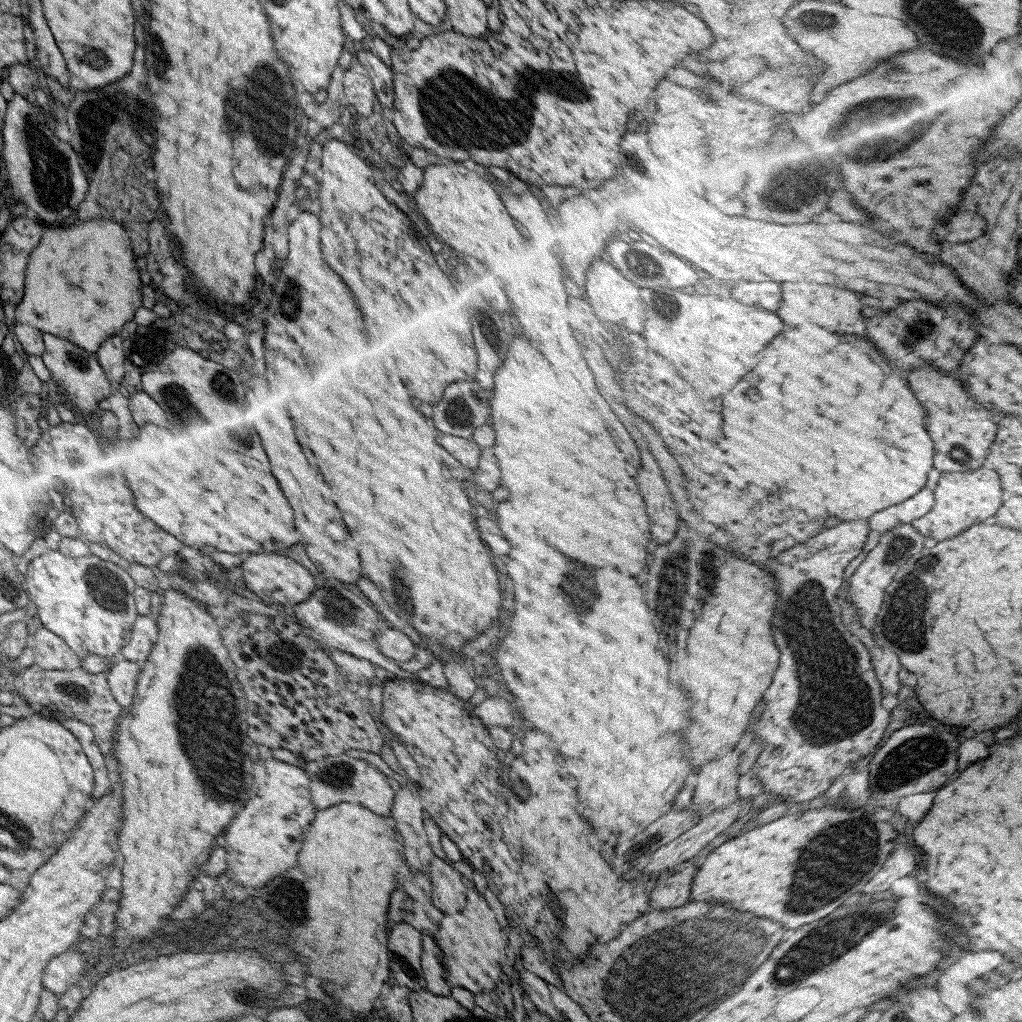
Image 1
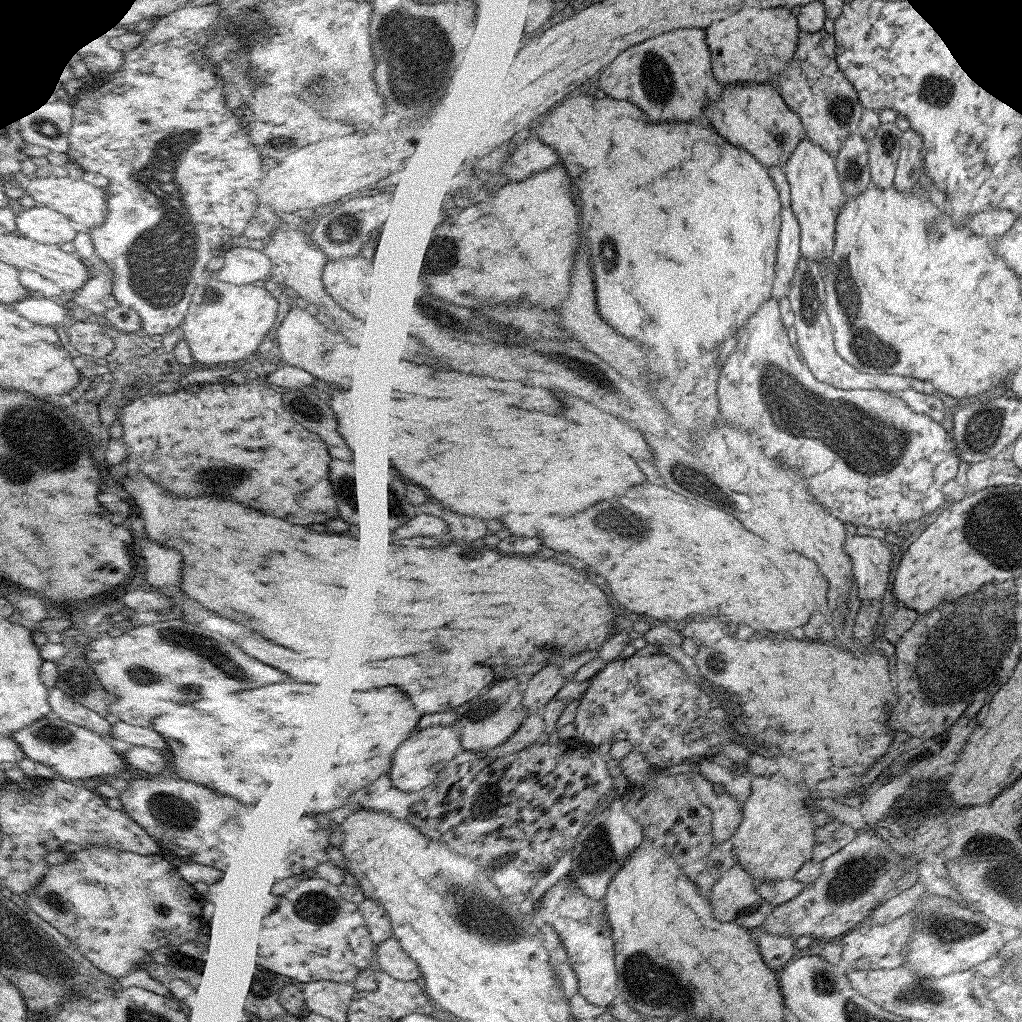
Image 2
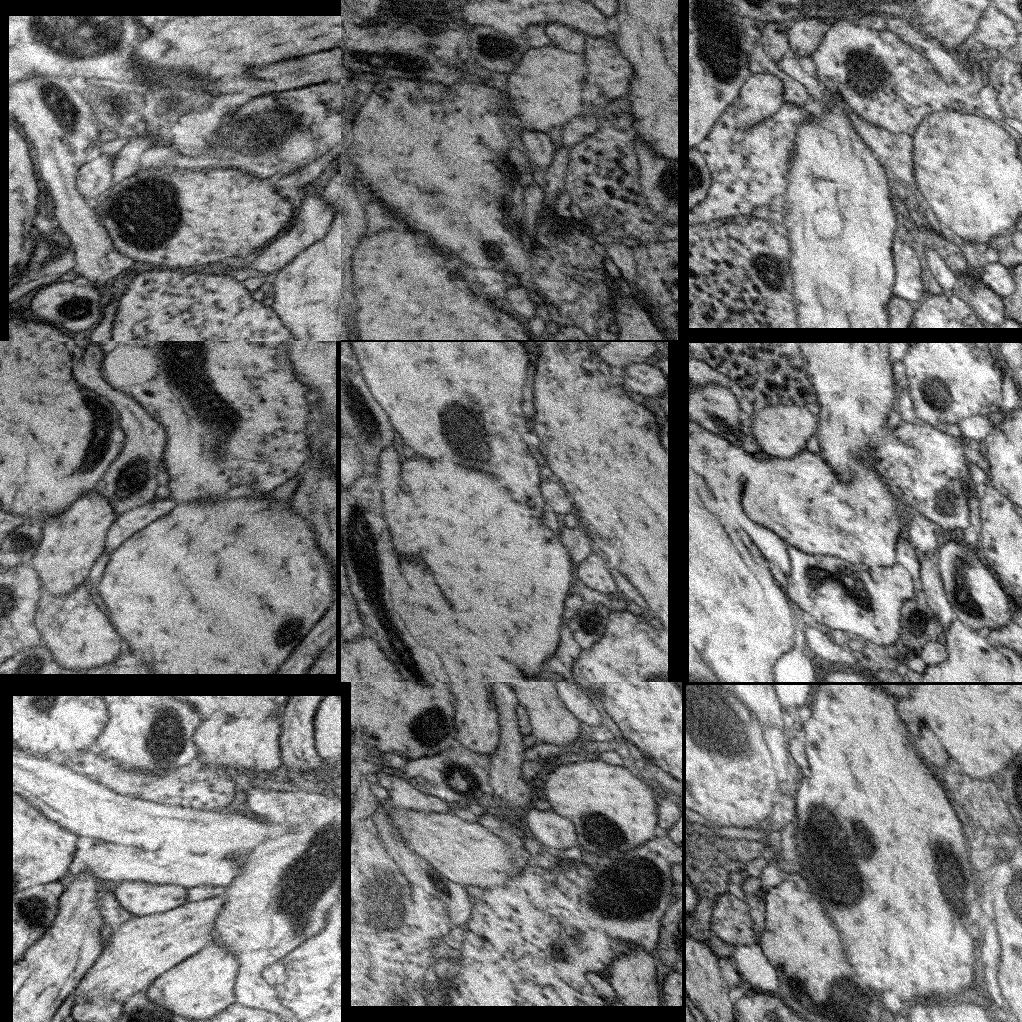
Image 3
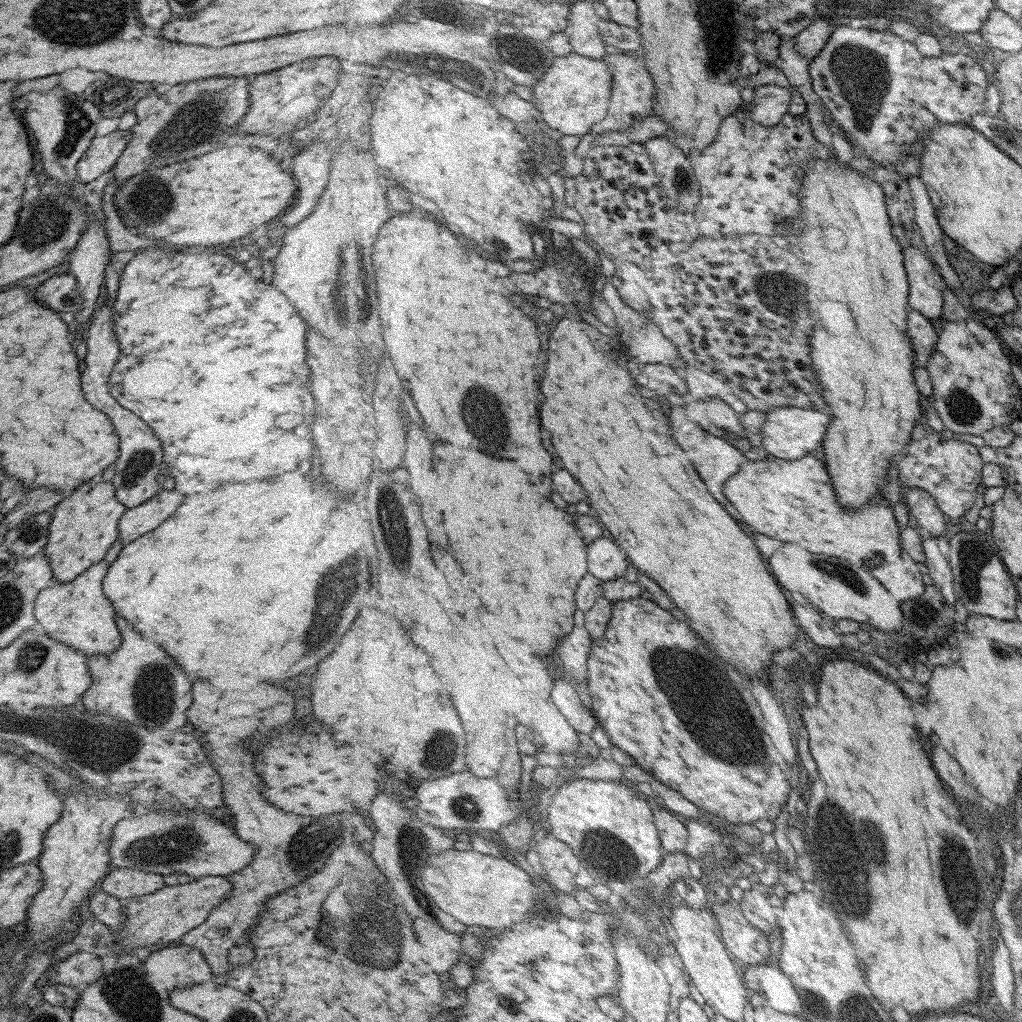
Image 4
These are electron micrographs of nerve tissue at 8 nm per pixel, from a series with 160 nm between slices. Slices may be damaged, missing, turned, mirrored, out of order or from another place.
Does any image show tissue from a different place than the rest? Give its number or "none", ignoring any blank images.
none

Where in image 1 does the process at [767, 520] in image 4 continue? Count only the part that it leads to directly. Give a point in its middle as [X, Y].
[189, 485]

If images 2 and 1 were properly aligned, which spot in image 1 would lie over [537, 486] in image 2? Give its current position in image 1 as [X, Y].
[549, 511]

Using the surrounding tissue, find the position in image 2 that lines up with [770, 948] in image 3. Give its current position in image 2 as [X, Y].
[36, 340]

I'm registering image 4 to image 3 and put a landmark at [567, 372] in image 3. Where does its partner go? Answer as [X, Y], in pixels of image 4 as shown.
[566, 366]

